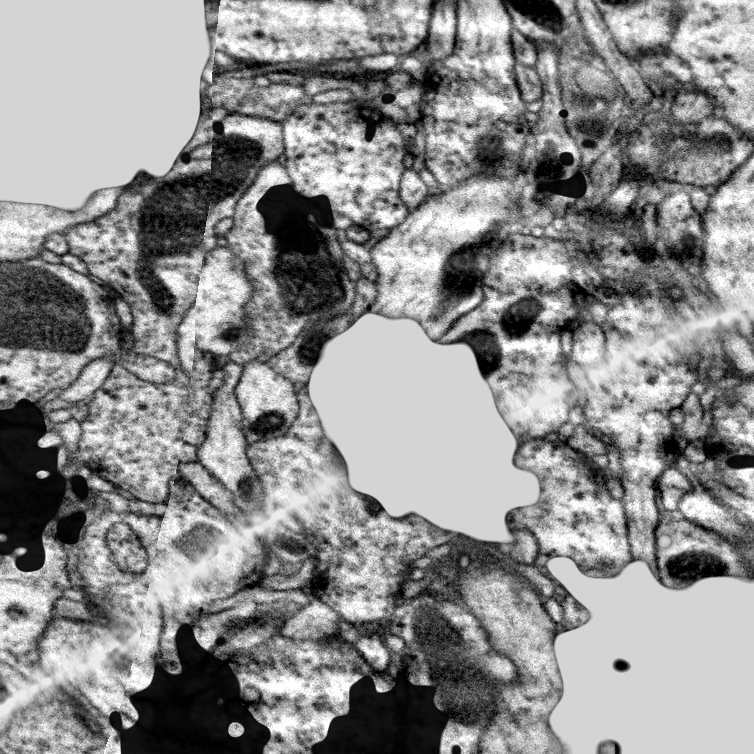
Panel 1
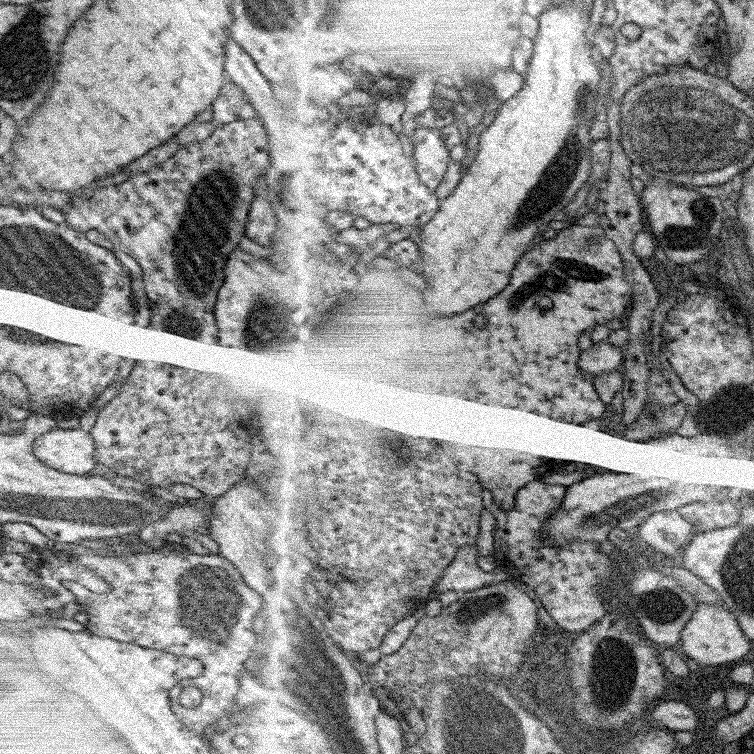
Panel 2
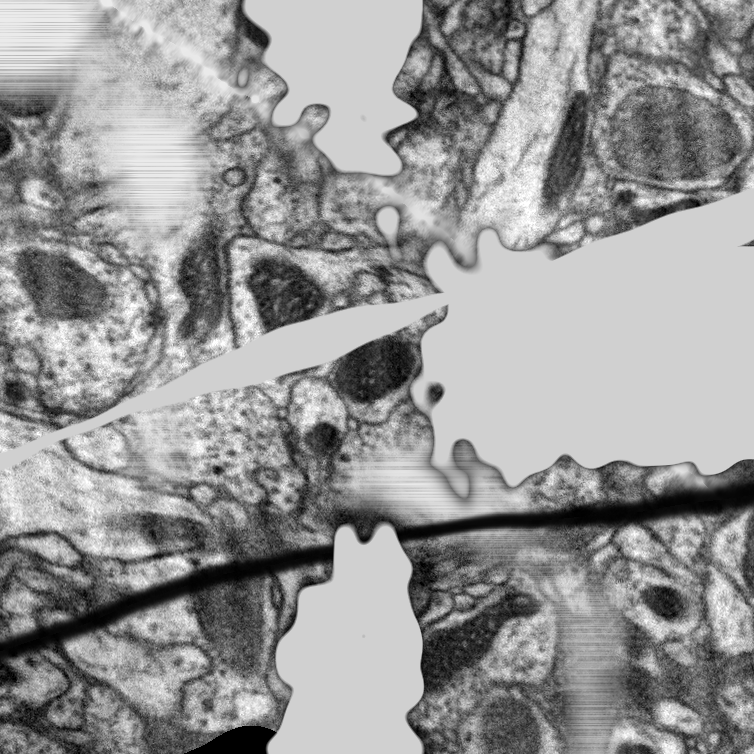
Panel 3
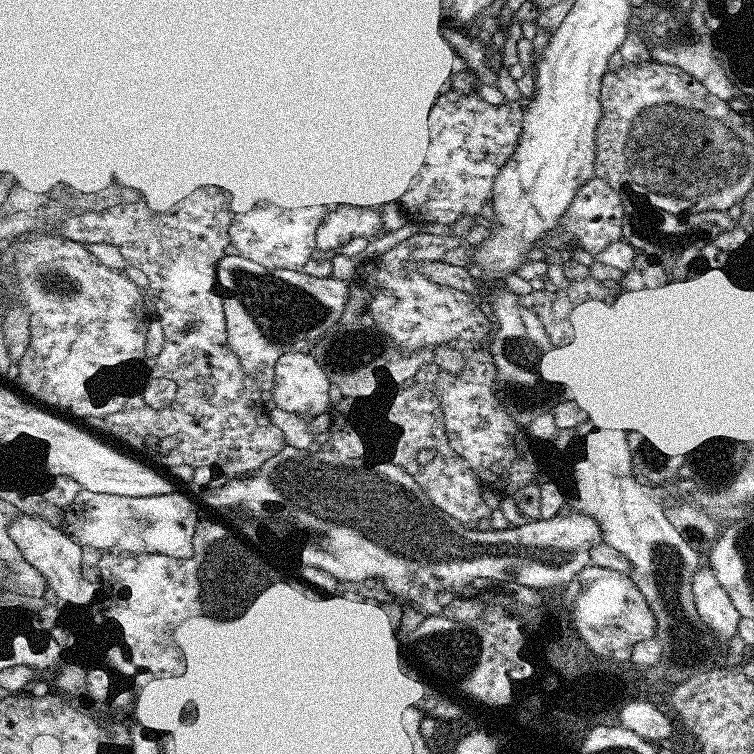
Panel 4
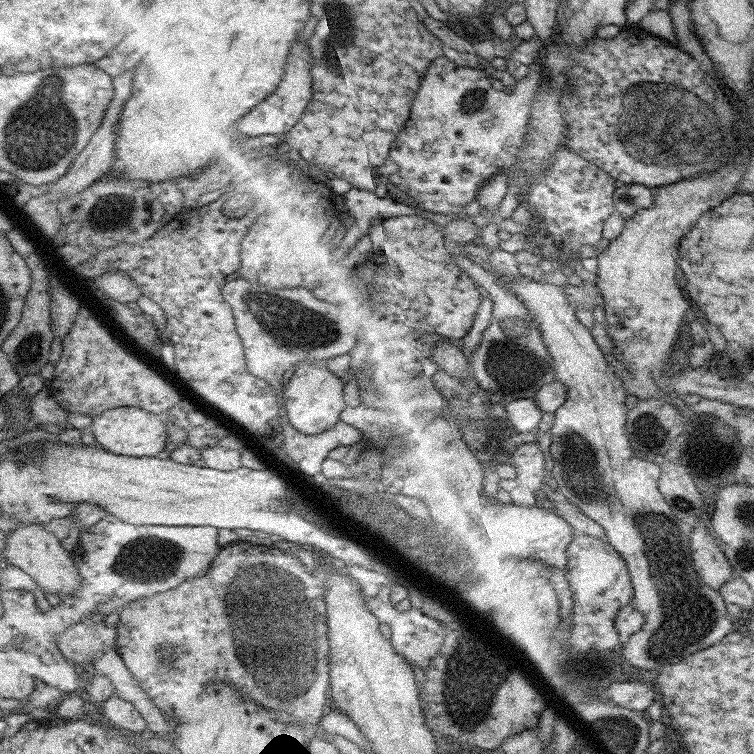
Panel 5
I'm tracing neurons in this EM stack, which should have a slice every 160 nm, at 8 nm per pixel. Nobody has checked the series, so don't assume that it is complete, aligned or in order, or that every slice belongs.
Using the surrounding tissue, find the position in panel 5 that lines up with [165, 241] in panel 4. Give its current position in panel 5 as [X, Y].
[169, 269]

